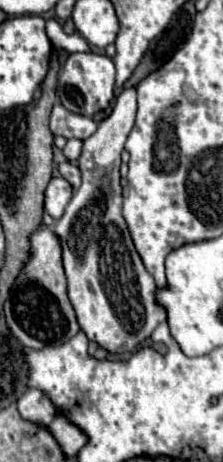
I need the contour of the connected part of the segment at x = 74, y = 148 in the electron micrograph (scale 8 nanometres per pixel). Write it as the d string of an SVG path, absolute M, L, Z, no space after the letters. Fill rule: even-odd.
M77 138L67 140L67 146L63 148L63 154L67 156L67 160L77 162L77 158L79 158L79 154L81 154L81 146L83 146L83 142L81 142L81 140L77 140Z

